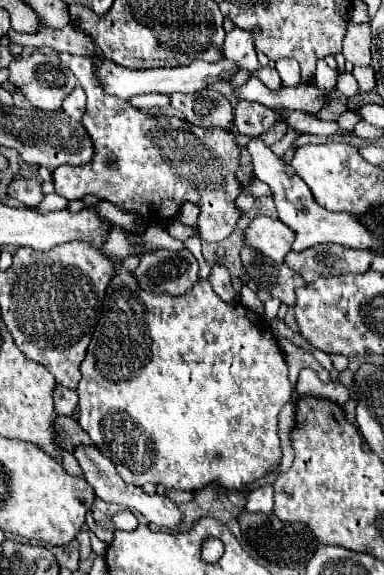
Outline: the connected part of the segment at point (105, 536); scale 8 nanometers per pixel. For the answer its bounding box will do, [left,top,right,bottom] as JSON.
[86,510,114,545]

